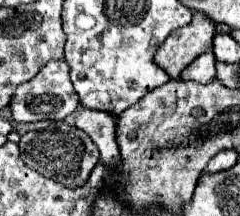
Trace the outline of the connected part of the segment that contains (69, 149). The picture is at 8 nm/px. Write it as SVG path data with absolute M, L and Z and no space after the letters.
M64 121L52 123L48 129L24 133L18 145L20 145L20 157L28 167L36 169L44 177L50 177L50 179L56 179L56 181L64 183L66 187L84 185L90 171L94 169L94 165L100 159L98 157L100 153L96 149L94 141L84 131L80 131L74 125L68 125Z

